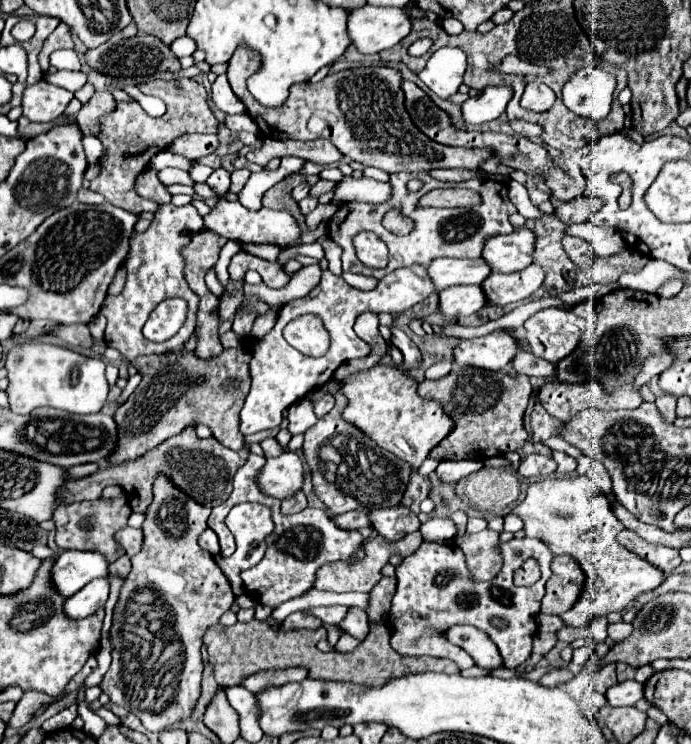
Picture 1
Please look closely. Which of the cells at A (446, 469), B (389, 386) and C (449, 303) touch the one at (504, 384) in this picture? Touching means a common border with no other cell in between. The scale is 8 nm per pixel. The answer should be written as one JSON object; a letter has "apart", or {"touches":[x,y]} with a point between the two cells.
{"A":{"touches":[462,459]},"B":{"touches":[442,410]},"C":"apart"}

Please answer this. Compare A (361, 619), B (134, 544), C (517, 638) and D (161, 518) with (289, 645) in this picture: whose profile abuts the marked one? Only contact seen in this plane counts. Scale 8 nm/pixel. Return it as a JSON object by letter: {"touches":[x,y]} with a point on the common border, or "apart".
{"A":{"touches":[367,633]},"B":"apart","C":{"touches":[416,655]},"D":{"touches":[206,631]}}

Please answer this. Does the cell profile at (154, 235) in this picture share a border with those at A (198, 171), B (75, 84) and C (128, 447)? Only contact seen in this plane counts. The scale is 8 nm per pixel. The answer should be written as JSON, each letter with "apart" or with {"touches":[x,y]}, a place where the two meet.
{"A":"apart","B":"apart","C":{"touches":[149,354]}}

